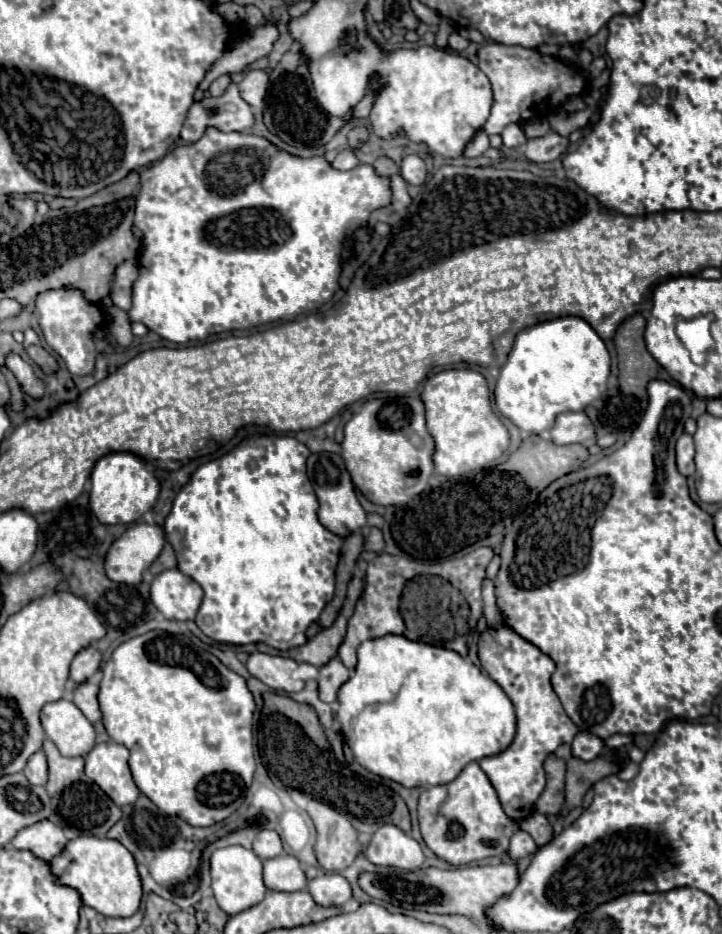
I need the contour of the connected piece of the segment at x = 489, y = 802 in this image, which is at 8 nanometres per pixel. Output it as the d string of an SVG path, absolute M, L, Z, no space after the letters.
M469 763L451 783L429 787L419 795L419 827L425 845L455 867L505 855L511 835L519 831L519 823L505 815L491 781L477 763Z

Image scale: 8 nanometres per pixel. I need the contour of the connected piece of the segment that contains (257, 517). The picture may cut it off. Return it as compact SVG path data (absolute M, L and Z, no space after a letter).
M257 435L245 443L241 443L239 447L235 447L231 453L213 459L205 465L201 465L193 475L191 481L177 493L175 501L173 501L173 509L167 515L163 524L165 540L173 545L175 549L175 557L177 557L177 569L191 577L193 581L197 581L203 589L203 603L199 607L199 613L195 617L195 623L199 625L199 629L221 643L233 643L233 645L247 645L247 643L267 643L275 649L291 649L297 645L307 643L305 631L311 623L315 623L319 619L319 613L323 611L323 607L331 601L333 591L335 591L335 567L339 561L339 549L341 549L341 537L333 535L331 531L327 531L319 519L317 519L317 509L319 509L319 501L315 497L315 491L309 483L307 477L307 457L311 455L311 451L299 443L293 437L267 437L267 435Z

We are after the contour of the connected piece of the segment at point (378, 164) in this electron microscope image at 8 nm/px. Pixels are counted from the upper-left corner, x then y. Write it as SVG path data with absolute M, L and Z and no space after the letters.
M377 157L377 159L375 159L375 163L373 163L373 167L377 169L377 173L379 173L379 175L387 175L387 177L391 177L391 175L399 173L399 167L397 167L397 165L395 165L395 161L393 161L393 159L389 159L389 157Z

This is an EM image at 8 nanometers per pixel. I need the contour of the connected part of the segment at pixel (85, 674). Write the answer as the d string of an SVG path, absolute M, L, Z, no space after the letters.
M87 647L75 655L75 659L71 663L69 679L73 683L85 683L87 679L91 679L97 673L99 667L101 667L101 653L95 647Z

